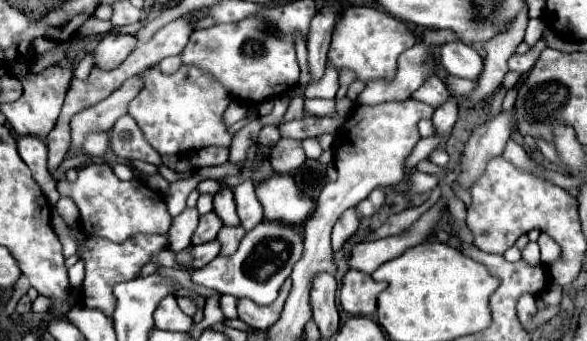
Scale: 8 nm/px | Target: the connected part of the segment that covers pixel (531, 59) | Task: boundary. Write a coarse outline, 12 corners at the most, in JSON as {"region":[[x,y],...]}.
{"region":[[544,39],[536,43],[532,55],[512,55],[508,67],[520,73],[530,71],[542,49]]}

